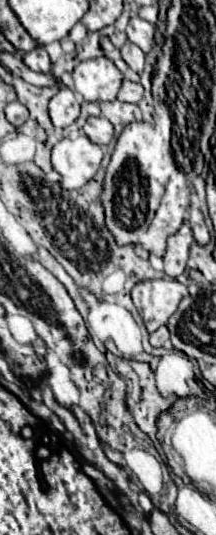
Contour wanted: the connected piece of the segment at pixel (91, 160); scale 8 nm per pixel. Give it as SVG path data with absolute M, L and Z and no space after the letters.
M79 135L75 139L61 139L53 147L51 163L53 169L61 173L63 189L79 189L83 187L101 167L103 151L95 145L87 135Z

